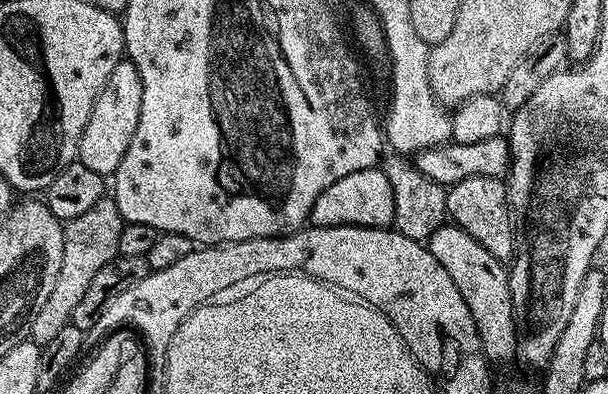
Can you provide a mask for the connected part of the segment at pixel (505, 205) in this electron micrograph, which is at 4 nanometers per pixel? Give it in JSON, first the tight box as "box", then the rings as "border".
{"box":[446,175,514,261],"border":[[[473,175],[459,183],[449,184],[446,192],[446,214],[457,226],[476,237],[492,257],[509,261],[514,257],[514,221],[510,217],[510,202],[506,199],[506,185],[492,175]]]}

